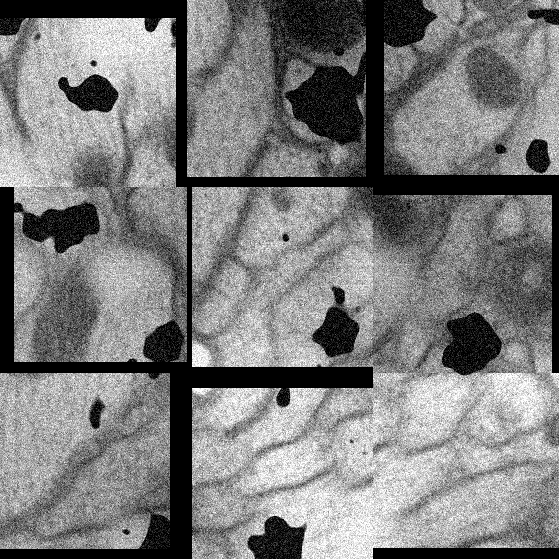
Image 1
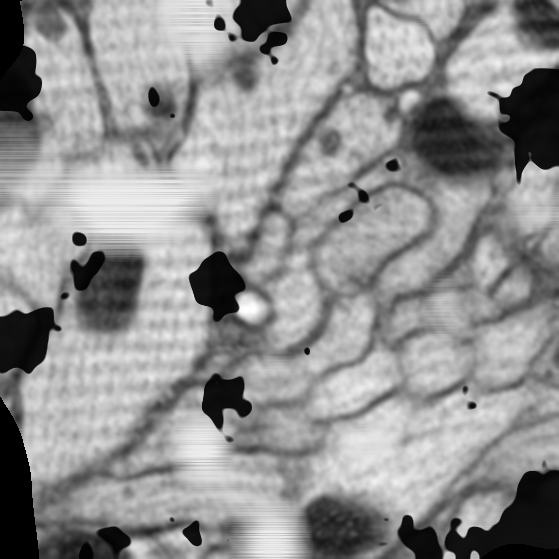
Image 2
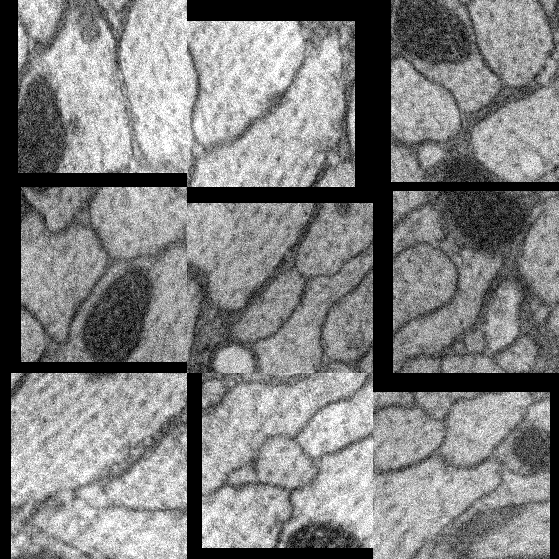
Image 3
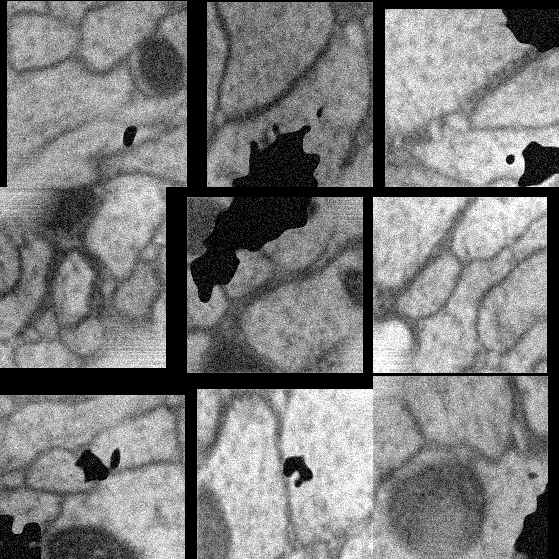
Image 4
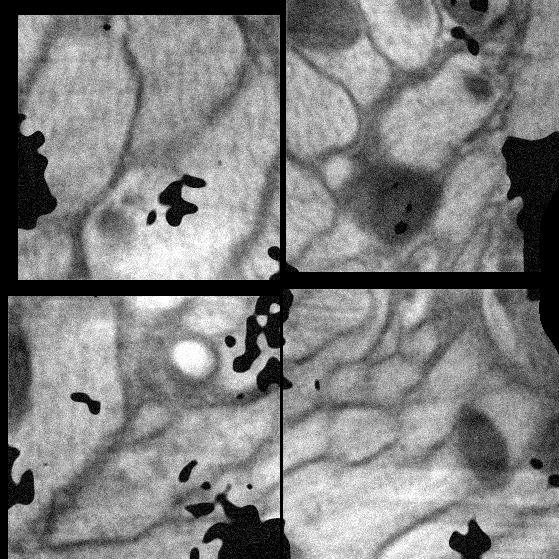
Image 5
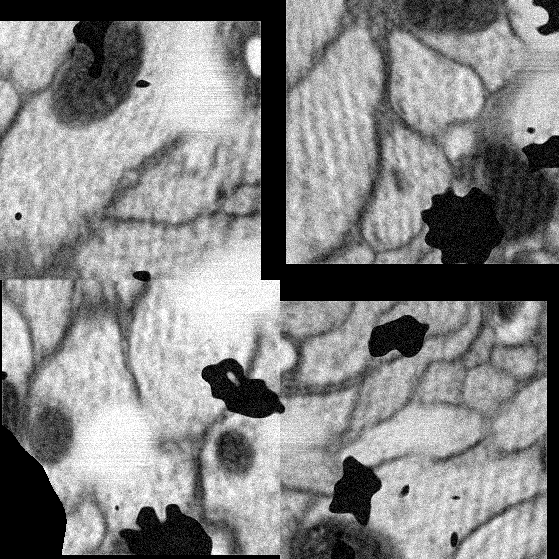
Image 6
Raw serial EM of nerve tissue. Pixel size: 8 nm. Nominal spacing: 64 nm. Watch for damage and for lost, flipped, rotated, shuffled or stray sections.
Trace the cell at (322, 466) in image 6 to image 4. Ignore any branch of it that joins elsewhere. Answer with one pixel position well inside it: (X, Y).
(59, 471)

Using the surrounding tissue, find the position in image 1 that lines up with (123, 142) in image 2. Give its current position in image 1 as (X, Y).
(79, 187)

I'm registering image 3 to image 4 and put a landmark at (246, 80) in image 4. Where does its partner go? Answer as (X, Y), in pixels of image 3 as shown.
(221, 121)

